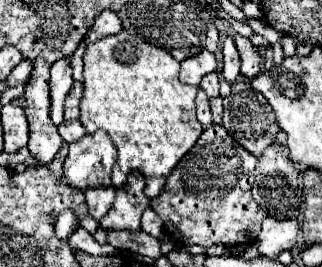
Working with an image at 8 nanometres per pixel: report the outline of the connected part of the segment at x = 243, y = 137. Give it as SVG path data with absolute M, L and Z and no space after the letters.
M240 80L232 82L232 94L224 98L222 120L226 132L256 158L262 156L262 152L276 142L276 134L280 132L280 126L276 124L276 114L272 112L272 106L268 106L268 100L264 100L264 96L260 96L260 92L256 92L250 84Z

